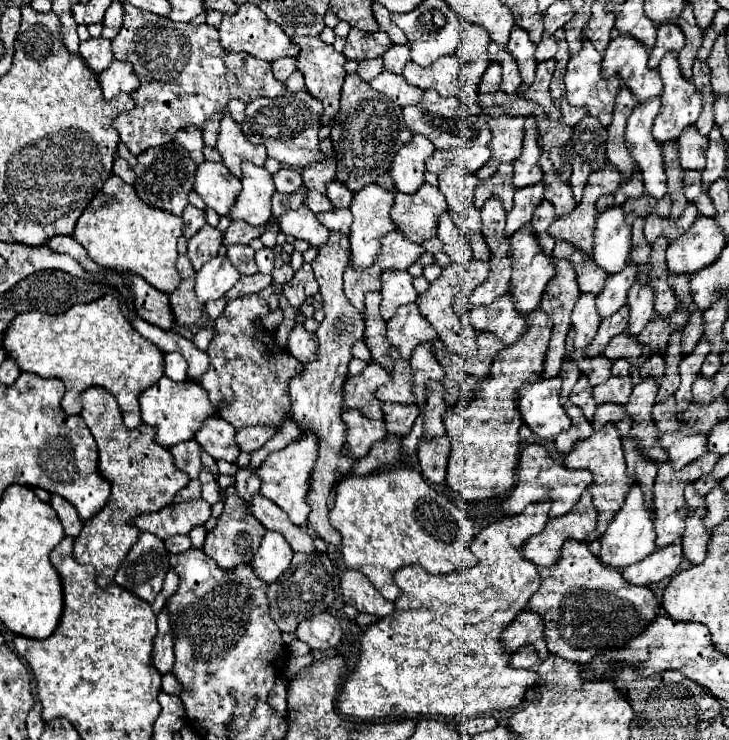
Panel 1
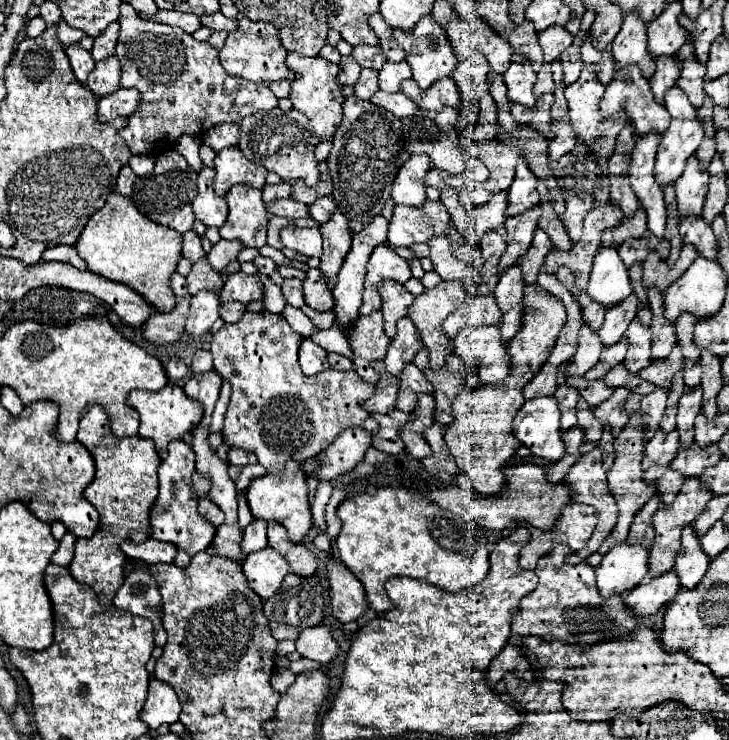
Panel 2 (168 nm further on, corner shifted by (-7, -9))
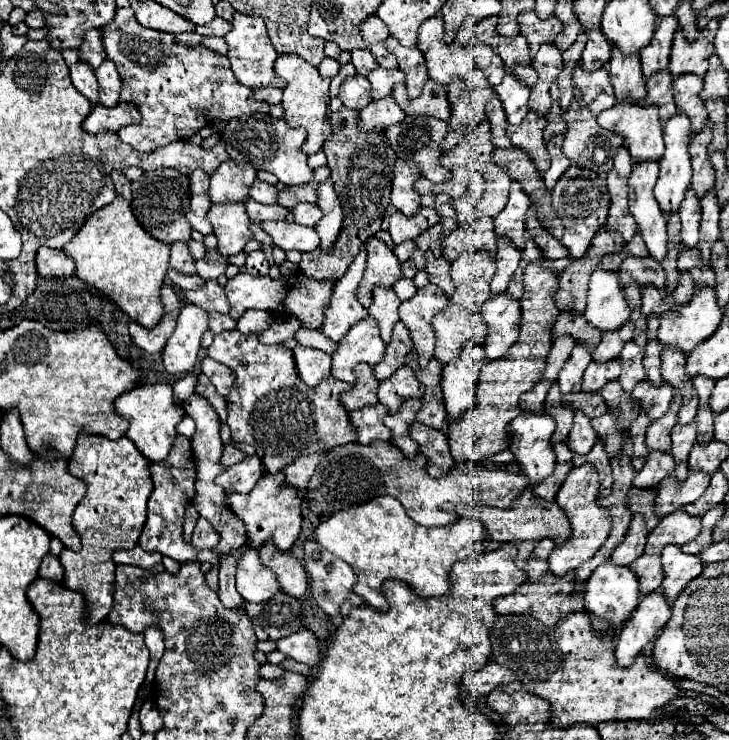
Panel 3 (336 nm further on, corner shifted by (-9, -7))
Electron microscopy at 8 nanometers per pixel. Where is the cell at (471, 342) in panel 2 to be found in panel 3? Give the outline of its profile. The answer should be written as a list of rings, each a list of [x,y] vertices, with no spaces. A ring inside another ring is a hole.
[[[467,342],[461,348],[459,356],[453,358],[447,366],[443,366],[441,388],[449,424],[477,404],[477,384],[483,364],[485,364],[483,346]]]

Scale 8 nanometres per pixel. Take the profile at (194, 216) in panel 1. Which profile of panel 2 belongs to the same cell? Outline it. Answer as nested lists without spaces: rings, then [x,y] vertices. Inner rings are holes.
[[[195,230],[185,232],[181,254],[183,254],[185,258],[189,258],[191,262],[197,262],[199,258],[205,256],[205,252],[203,252],[203,248],[201,248],[201,236],[199,236]]]

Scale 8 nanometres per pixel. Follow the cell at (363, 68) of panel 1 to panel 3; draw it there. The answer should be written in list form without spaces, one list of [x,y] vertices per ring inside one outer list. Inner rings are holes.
[[[351,76],[341,84],[339,98],[351,110],[363,110],[371,102],[371,86],[365,76]]]

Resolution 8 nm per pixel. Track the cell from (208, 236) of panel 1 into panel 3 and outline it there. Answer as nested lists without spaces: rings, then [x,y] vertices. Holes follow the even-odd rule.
[[[209,280],[205,284],[205,288],[187,290],[185,294],[187,294],[189,302],[203,306],[203,310],[207,310],[207,312],[219,312],[219,314],[229,312],[229,302],[227,302],[227,296],[223,292],[223,286],[219,286],[215,280]]]

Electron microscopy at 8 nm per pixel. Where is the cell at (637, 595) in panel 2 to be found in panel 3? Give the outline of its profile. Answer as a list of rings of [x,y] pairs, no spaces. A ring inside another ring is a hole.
[[[649,594],[627,620],[627,626],[617,636],[615,658],[619,666],[631,666],[637,654],[657,636],[657,632],[671,618],[671,610],[663,594]]]

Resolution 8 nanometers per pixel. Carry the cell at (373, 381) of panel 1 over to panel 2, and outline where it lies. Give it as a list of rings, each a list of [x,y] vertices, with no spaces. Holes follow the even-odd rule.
[[[269,310],[263,312],[245,312],[237,324],[225,324],[211,340],[211,354],[215,370],[223,380],[231,384],[231,402],[225,414],[223,426],[223,442],[231,448],[243,448],[253,452],[259,458],[259,464],[267,468],[267,472],[275,474],[285,468],[287,460],[305,462],[315,458],[321,450],[325,450],[345,428],[365,428],[369,432],[377,430],[377,422],[373,416],[363,410],[365,398],[373,396],[375,386],[361,380],[357,372],[339,372],[325,370],[317,376],[305,376],[298,363],[298,351],[303,338],[281,314],[273,314]]]

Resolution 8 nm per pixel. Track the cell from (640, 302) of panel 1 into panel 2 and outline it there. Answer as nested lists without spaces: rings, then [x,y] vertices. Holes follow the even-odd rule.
[[[633,318],[627,330],[627,340],[629,340],[629,350],[627,350],[625,366],[631,374],[635,374],[651,362],[649,348],[651,348],[653,336],[649,336],[649,326],[641,324],[639,318]]]

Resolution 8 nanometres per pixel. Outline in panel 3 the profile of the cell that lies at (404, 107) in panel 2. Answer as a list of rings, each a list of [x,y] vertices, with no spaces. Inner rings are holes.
[[[391,96],[373,100],[369,102],[361,112],[359,112],[359,126],[363,132],[371,130],[385,130],[391,124],[399,124],[405,118],[403,110],[395,104]]]

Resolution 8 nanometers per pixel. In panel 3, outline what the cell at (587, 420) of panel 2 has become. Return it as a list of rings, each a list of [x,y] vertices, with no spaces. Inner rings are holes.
[[[581,410],[575,412],[573,430],[571,430],[569,440],[567,440],[567,446],[575,454],[587,454],[595,446],[595,442],[597,442],[597,434],[595,434],[595,430],[591,430],[591,424],[589,422],[591,420]]]

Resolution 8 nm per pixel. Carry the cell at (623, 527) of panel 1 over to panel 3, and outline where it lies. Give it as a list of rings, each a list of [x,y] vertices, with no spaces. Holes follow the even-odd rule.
[[[611,560],[605,562],[605,566],[599,566],[591,578],[585,584],[585,592],[583,592],[583,602],[585,602],[585,610],[589,612],[591,624],[593,624],[593,632],[597,634],[605,634],[605,632],[617,632],[625,626],[625,620],[629,618],[631,610],[635,610],[635,606],[639,606],[641,598],[639,598],[639,582],[637,576],[627,568],[627,566],[613,566]]]

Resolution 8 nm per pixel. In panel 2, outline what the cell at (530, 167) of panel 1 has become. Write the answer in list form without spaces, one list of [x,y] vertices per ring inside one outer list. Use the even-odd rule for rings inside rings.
[[[525,158],[519,160],[515,180],[509,188],[507,216],[523,214],[525,210],[539,204],[539,192],[537,192],[535,186],[537,186],[537,176],[533,176],[533,172],[529,172],[529,166],[525,164]]]

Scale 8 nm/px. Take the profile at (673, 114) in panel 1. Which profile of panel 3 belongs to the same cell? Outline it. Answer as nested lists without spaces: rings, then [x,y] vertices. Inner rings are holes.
[[[677,112],[673,118],[669,118],[663,126],[663,136],[665,136],[665,154],[659,160],[659,180],[655,184],[655,198],[665,214],[673,214],[679,210],[687,188],[691,186],[691,156],[689,156],[689,142],[691,142],[691,122],[687,120],[685,114]]]

